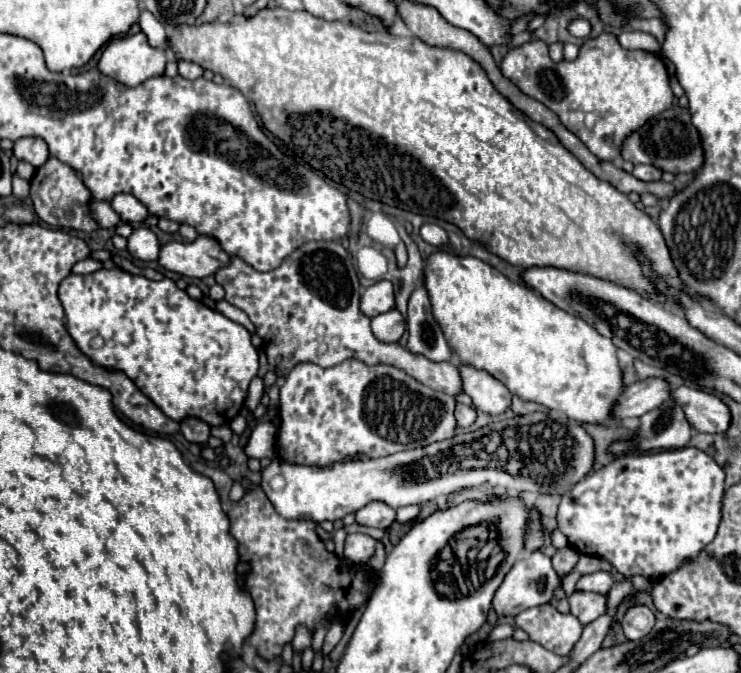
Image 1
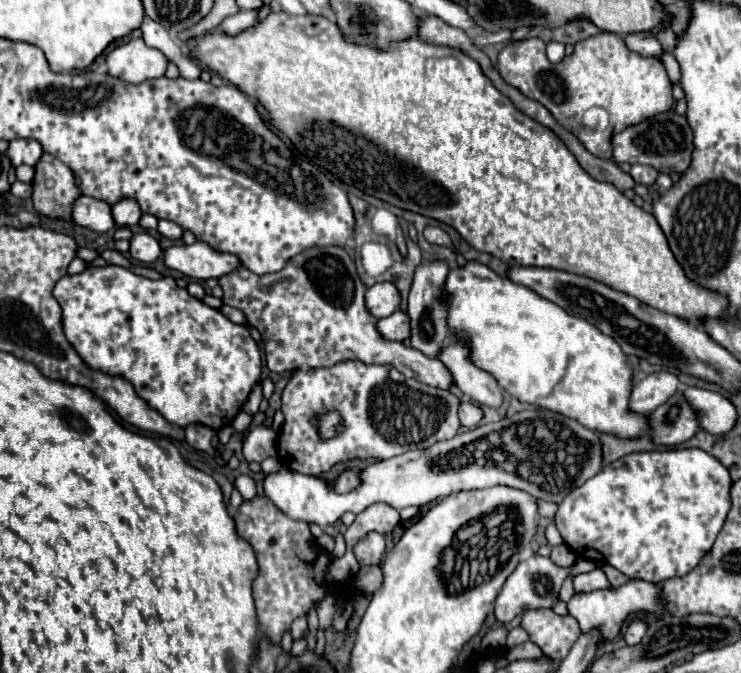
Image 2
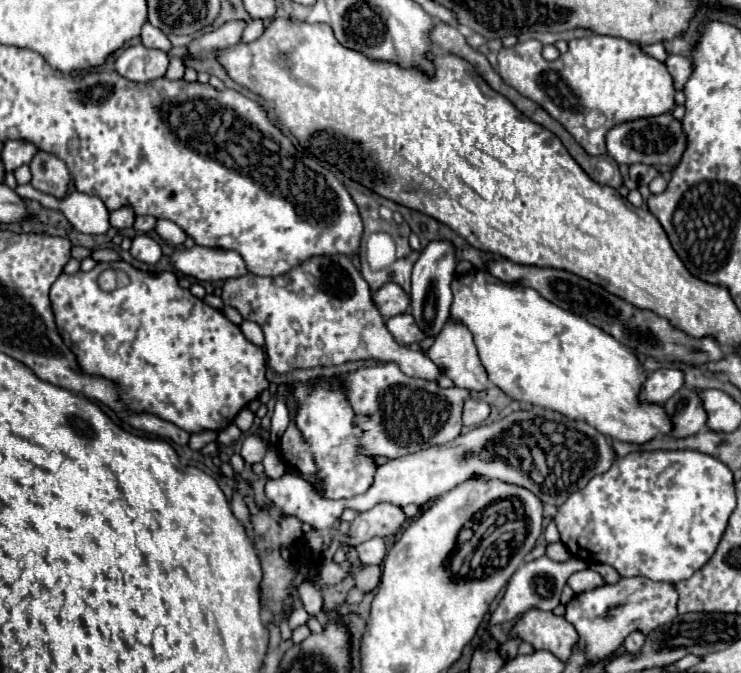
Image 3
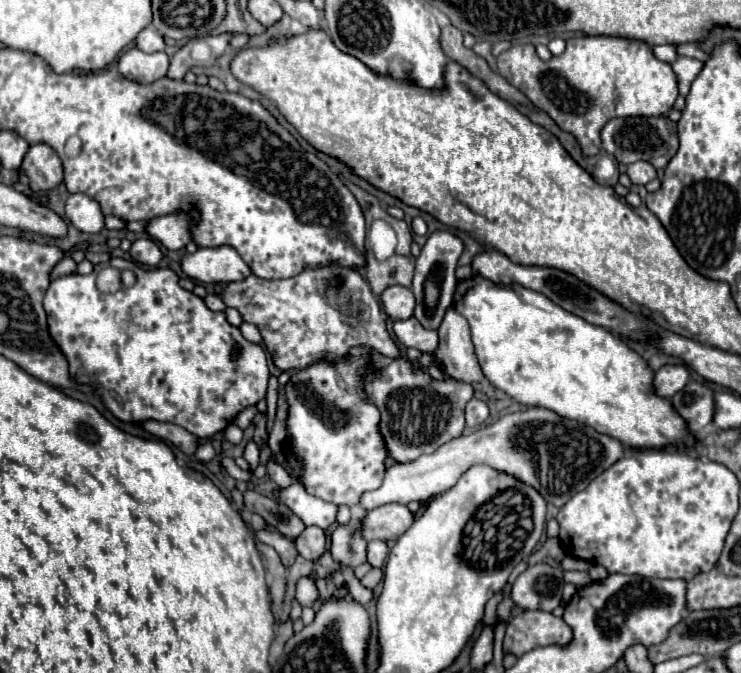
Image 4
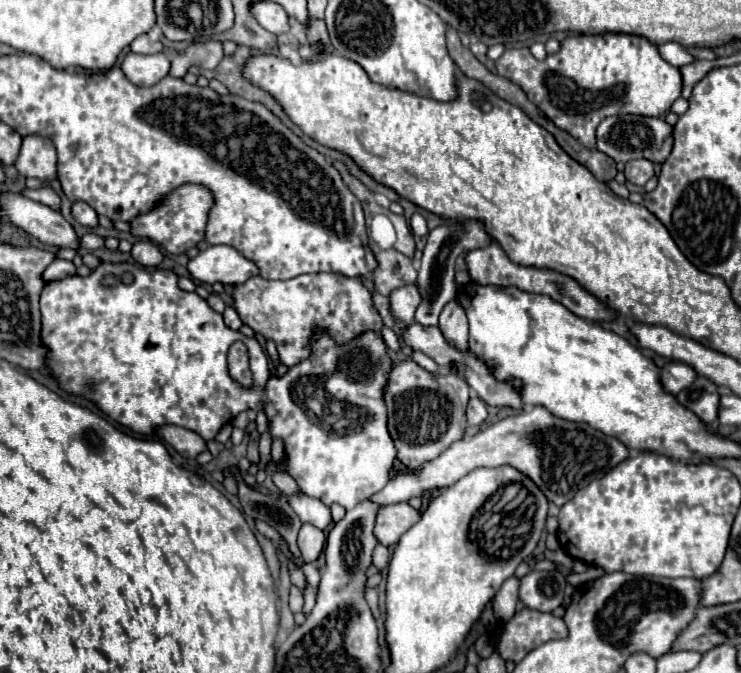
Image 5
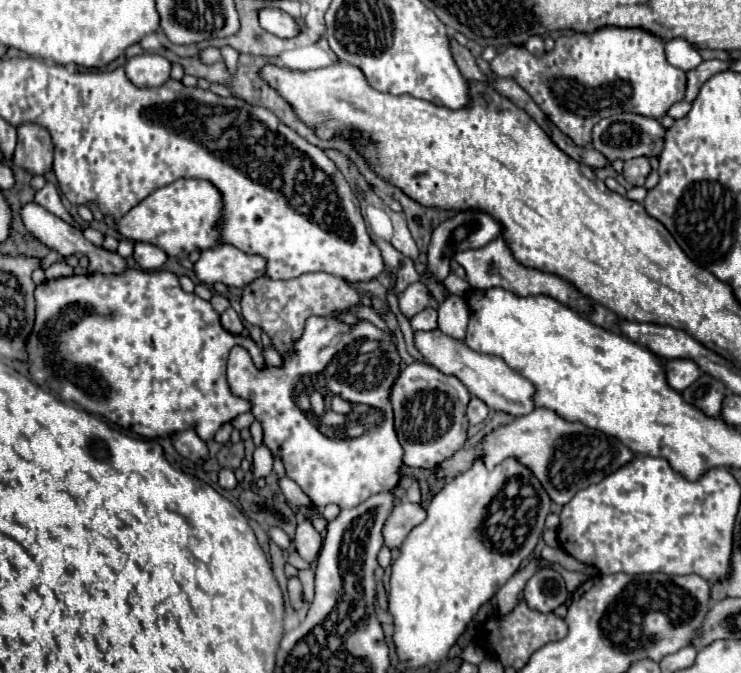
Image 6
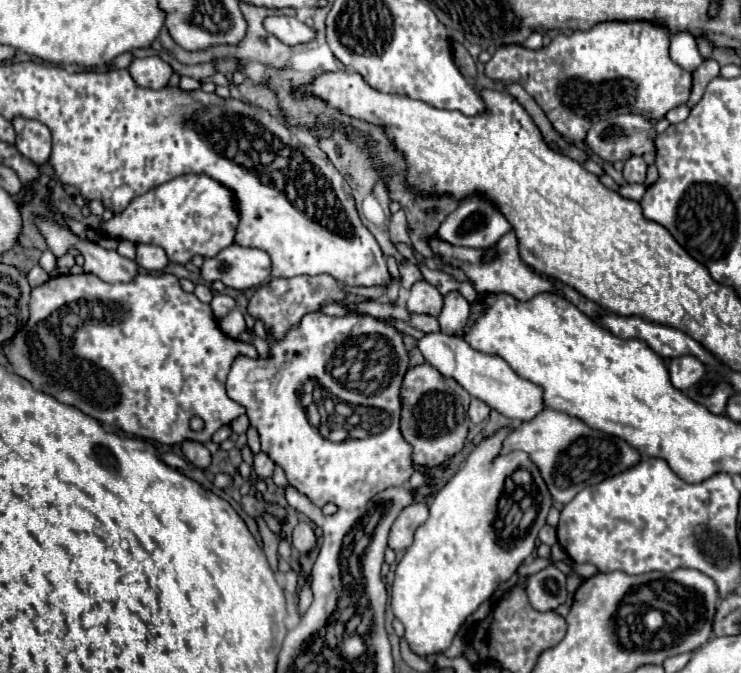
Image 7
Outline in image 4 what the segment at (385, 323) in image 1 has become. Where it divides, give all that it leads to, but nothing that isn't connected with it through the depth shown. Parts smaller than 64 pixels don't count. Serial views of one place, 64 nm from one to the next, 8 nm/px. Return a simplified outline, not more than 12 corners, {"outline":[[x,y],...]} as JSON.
{"outline":[[410,316],[394,320],[394,338],[400,346],[434,352],[438,332],[422,328]]}

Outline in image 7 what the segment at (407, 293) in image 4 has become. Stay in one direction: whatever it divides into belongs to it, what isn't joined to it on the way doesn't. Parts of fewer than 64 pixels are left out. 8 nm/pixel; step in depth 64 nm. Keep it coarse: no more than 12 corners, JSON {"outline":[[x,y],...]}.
{"outline":[[426,280],[410,288],[406,308],[438,316],[444,296]]}

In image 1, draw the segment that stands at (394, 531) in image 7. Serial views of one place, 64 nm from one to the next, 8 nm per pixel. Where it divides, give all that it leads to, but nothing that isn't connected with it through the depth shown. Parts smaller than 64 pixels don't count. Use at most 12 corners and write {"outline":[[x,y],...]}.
{"outline":[[368,502],[356,522],[386,530],[396,512],[384,502]]}

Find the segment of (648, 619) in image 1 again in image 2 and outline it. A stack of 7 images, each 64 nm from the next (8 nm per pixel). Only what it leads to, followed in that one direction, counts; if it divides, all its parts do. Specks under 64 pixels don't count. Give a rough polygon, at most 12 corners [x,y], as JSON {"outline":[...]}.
{"outline":[[630,618],[624,628],[624,640],[638,644],[648,630],[644,618]]}

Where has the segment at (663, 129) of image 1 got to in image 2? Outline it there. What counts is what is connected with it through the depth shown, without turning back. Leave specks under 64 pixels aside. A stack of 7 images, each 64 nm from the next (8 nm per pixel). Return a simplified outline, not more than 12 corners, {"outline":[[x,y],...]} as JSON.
{"outline":[[668,110],[616,134],[614,160],[682,174],[692,130]]}

